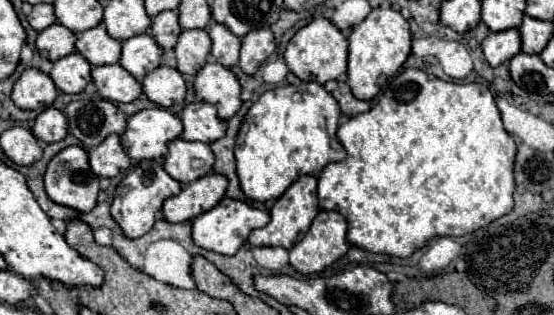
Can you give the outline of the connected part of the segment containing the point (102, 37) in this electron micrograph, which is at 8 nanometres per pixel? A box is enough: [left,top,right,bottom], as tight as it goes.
[76,24,122,64]

